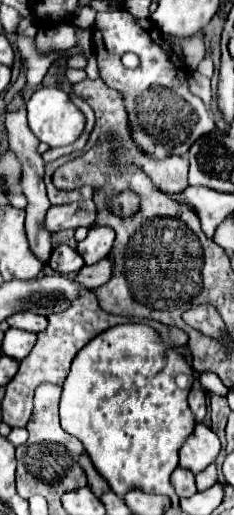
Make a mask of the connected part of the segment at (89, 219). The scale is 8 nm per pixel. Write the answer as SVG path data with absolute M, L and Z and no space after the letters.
M76 201L66 205L54 205L48 209L46 215L46 229L52 233L62 229L76 229L76 227L92 227L96 221L96 205L94 201Z

